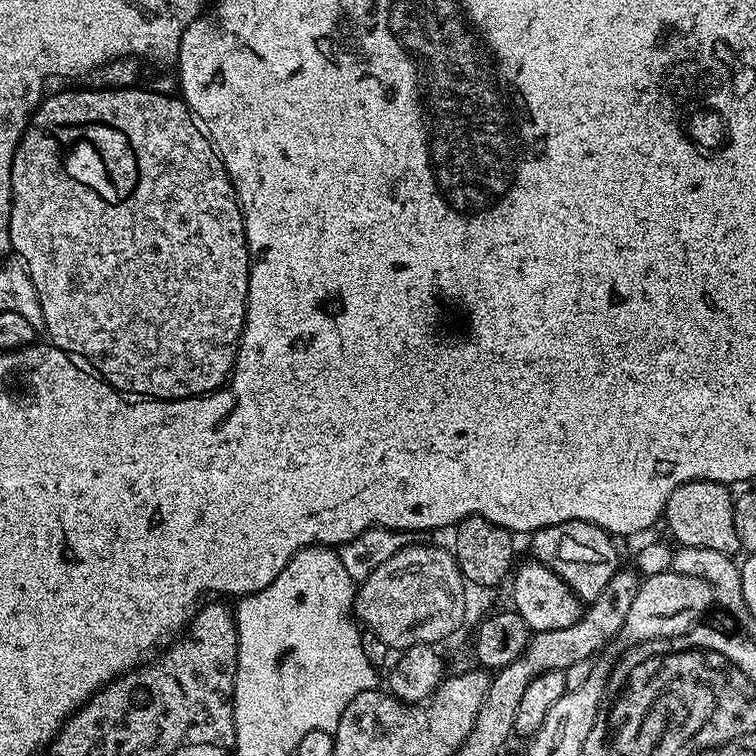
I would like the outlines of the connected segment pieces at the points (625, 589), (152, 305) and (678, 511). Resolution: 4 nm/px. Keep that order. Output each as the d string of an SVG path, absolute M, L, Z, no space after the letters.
M621 570L614 574L614 578L610 578L610 582L606 582L602 594L598 594L598 598L594 598L584 609L584 615L580 617L578 622L574 622L574 626L566 626L566 630L550 630L549 632L537 632L532 639L528 641L528 650L526 660L532 664L544 664L540 666L552 666L557 660L557 665L567 666L578 662L579 660L588 660L591 652L599 646L600 640L604 640L607 636L612 636L621 631L624 627L624 619L630 611L630 602L632 596L640 588L641 577L635 571L627 572Z
M84 86L84 89L76 88L73 92L45 95L36 105L12 163L11 251L24 261L34 282L34 290L42 306L43 331L48 332L47 339L53 346L91 366L121 394L153 400L185 400L187 396L203 396L217 391L229 379L232 365L236 362L236 349L240 347L240 336L244 333L250 257L236 191L232 189L220 155L192 115L192 109L179 95L164 96L142 87L110 89Z
M691 480L678 486L666 502L662 520L668 523L668 532L679 547L718 550L718 554L731 557L741 551L738 530L734 526L734 492L729 485L713 480Z

